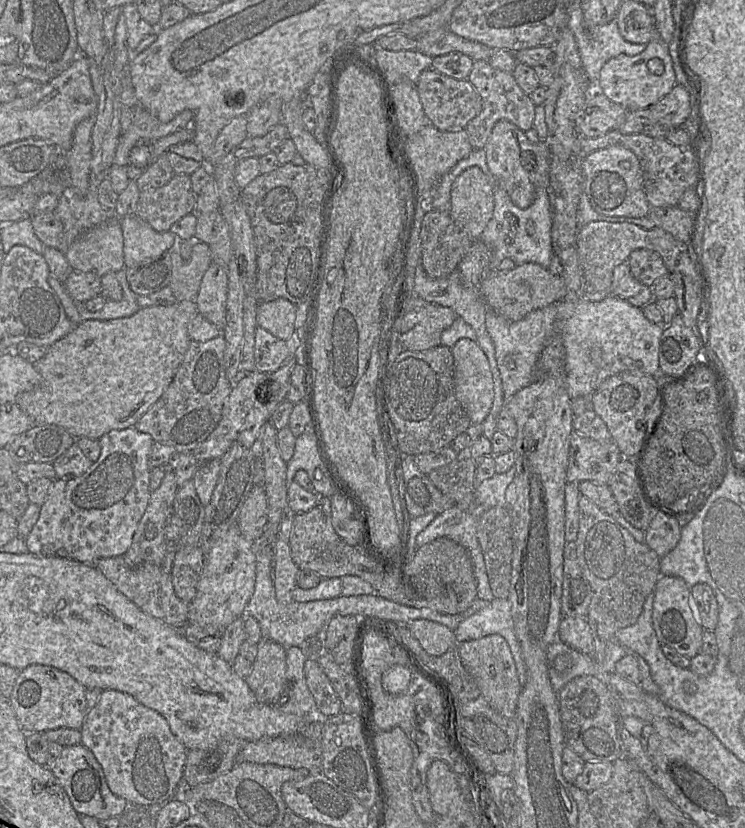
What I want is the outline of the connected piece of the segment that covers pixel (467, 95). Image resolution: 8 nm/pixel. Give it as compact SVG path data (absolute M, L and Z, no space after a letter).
M432 67L421 72L416 88L426 116L439 131L463 130L482 110L481 97L467 79L446 76Z

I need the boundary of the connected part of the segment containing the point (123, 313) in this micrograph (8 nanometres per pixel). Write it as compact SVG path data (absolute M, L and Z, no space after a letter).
M125 268L117 272L116 276L122 289L122 299L120 301L106 300L103 308L97 312L87 310L84 302L75 302L82 321L112 320L130 317L140 309L137 304L138 295L129 286Z

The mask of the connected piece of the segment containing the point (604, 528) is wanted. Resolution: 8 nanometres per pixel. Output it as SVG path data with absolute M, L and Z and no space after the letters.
M581 495L578 503L579 529L575 540L577 558L593 592L586 619L594 640L593 658L602 662L606 645L613 641L615 633L633 625L640 616L647 596L653 592L661 576L661 558L645 543L637 542L589 498Z

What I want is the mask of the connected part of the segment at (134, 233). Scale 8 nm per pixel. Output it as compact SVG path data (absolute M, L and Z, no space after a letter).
M135 214L126 215L125 217L120 219L120 223L124 241L123 252L124 252L125 268L135 267L147 260L156 258L162 255L163 253L170 251L178 243L178 241L187 241L187 240L178 240L176 235L172 233L170 230L166 232L155 231L147 222L145 222Z

